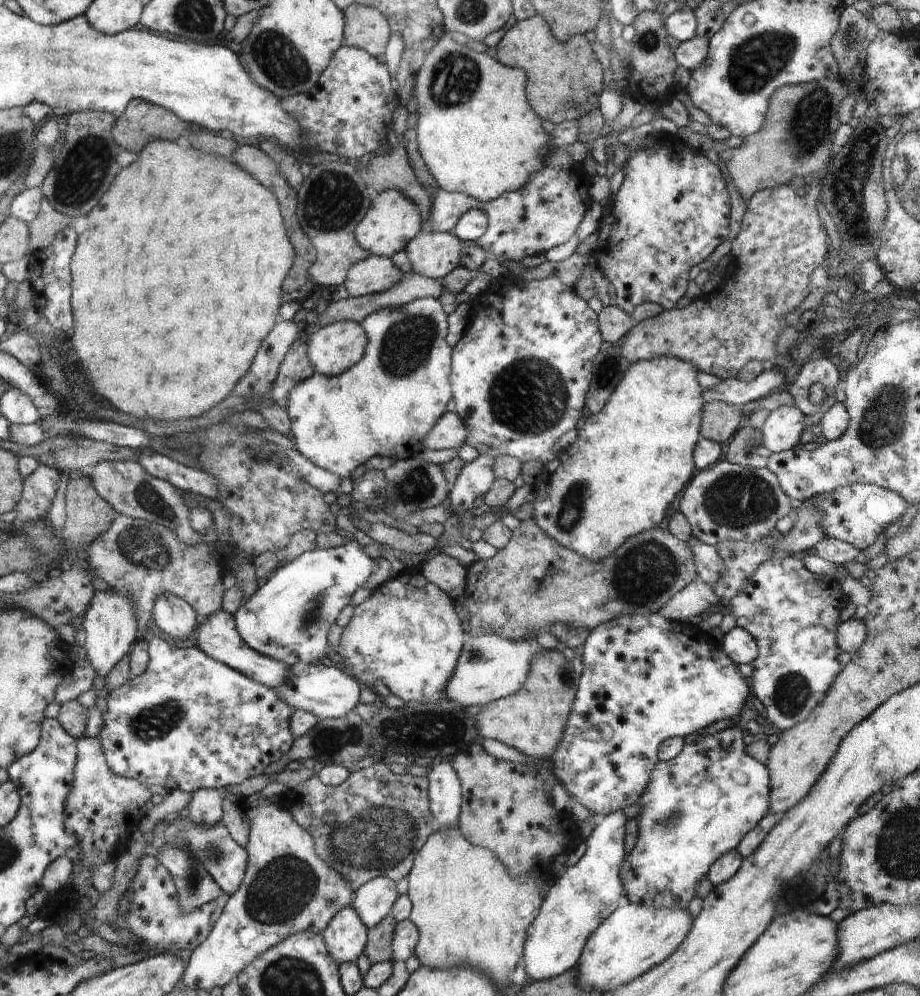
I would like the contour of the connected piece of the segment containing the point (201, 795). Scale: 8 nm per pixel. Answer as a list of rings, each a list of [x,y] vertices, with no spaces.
[[[204,788],[193,793],[194,800],[189,805],[190,818],[202,826],[216,826],[224,818],[224,808],[222,808],[222,794],[218,789]]]

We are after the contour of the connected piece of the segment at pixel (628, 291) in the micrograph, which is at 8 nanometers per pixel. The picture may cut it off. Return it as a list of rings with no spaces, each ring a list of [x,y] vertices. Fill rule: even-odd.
[[[677,132],[655,133],[653,137],[634,140],[634,145],[619,143],[618,150],[614,151],[616,166],[623,167],[625,176],[620,190],[603,206],[592,256],[615,289],[616,305],[629,314],[644,302],[659,304],[663,310],[674,309],[686,292],[690,268],[704,262],[712,250],[728,238],[732,192],[726,188],[725,174],[720,172],[720,168],[706,156],[696,154],[694,149]]]

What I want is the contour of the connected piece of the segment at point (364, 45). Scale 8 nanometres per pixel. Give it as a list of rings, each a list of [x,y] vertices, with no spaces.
[[[354,2],[345,10],[345,43],[369,51],[374,58],[382,56],[389,46],[392,28],[381,11]]]

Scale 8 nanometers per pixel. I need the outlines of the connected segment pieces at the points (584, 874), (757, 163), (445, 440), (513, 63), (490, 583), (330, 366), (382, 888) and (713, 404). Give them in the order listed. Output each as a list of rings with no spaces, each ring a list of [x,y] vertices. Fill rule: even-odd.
[[[620,810],[595,823],[587,838],[585,854],[574,866],[565,867],[560,877],[545,890],[538,922],[534,922],[530,942],[526,942],[523,965],[529,980],[548,980],[576,967],[589,938],[602,921],[616,912],[618,900],[623,895],[619,872],[627,857],[624,848],[627,821],[624,811]]]
[[[828,78],[800,85],[784,85],[773,93],[762,128],[743,138],[739,147],[724,152],[724,156],[732,156],[725,165],[732,184],[736,186],[734,190],[746,203],[758,190],[790,184],[794,176],[806,178],[808,172],[828,167],[832,138],[841,124],[838,121],[838,104],[846,96],[847,82]]]
[[[456,412],[441,417],[429,436],[422,442],[423,448],[436,451],[442,449],[459,450],[467,442],[470,428]]]
[[[536,14],[528,20],[514,21],[496,44],[496,56],[506,66],[524,68],[530,76],[530,106],[544,121],[553,124],[578,121],[592,108],[598,108],[602,92],[602,66],[592,54],[588,40],[573,35],[562,42],[547,19]],[[536,58],[536,62],[534,62]]]
[[[534,518],[521,522],[520,528],[513,531],[512,540],[504,548],[488,560],[477,560],[466,567],[469,571],[468,584],[462,598],[466,599],[467,612],[470,614],[470,634],[500,635],[515,641],[530,640],[541,632],[547,633],[557,622],[571,624],[575,627],[596,629],[598,622],[610,620],[612,614],[600,614],[608,602],[616,600],[616,608],[622,608],[623,615],[646,615],[657,613],[666,602],[676,597],[685,586],[697,580],[697,565],[694,562],[694,553],[687,542],[676,538],[666,528],[656,527],[636,534],[625,541],[616,552],[603,560],[584,558],[574,550],[562,546],[550,537]],[[584,608],[600,608],[598,616],[592,620]]]
[[[334,322],[314,332],[308,342],[309,360],[316,373],[336,376],[365,356],[369,338],[358,322]]]
[[[386,876],[373,878],[356,889],[352,906],[366,924],[376,926],[385,916],[390,914],[394,902],[399,897],[396,882]]]
[[[718,400],[709,401],[703,409],[701,438],[725,445],[744,422],[738,407]]]

